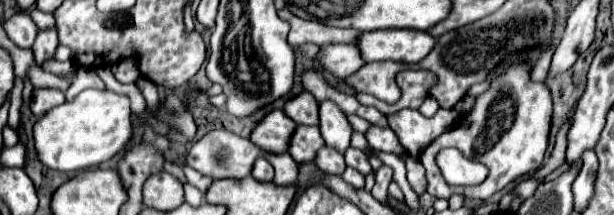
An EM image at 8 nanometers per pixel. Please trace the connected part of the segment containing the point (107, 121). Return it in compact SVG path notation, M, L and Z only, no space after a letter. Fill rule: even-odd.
M83 90L75 100L45 112L33 126L35 150L51 170L77 172L111 160L131 138L129 98L111 90Z

